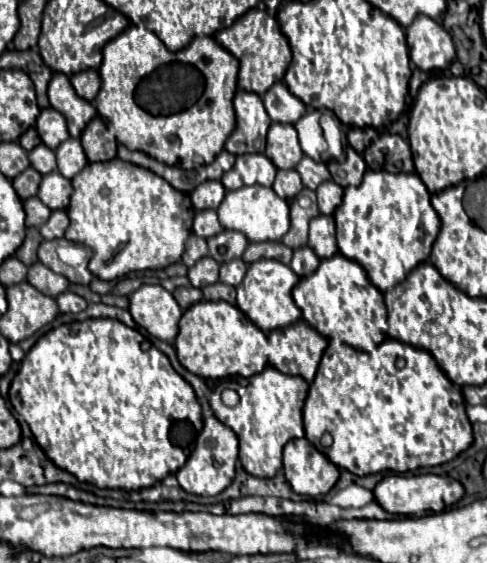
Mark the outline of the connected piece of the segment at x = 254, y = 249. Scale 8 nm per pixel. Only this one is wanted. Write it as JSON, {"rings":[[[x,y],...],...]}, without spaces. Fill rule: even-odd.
{"rings":[[[258,242],[258,244],[248,244],[248,248],[244,250],[244,256],[242,256],[242,260],[246,264],[252,264],[262,258],[276,258],[284,264],[290,264],[292,250],[288,246],[284,246],[282,242]]]}

